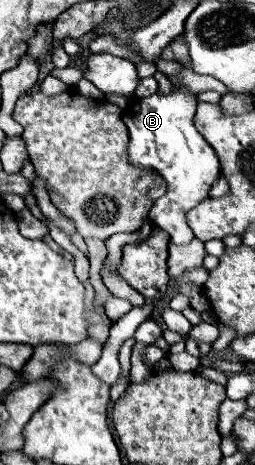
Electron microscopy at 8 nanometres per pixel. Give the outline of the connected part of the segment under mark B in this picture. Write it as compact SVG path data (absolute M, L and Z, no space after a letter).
M172 85L170 93L154 93L138 99L130 105L130 111L124 111L122 115L130 131L130 161L144 169L156 169L166 179L168 189L164 197L154 201L148 217L154 225L164 229L176 245L184 245L194 239L194 233L186 225L186 213L208 197L208 189L220 177L214 149L194 127L196 103L196 97L186 87Z

